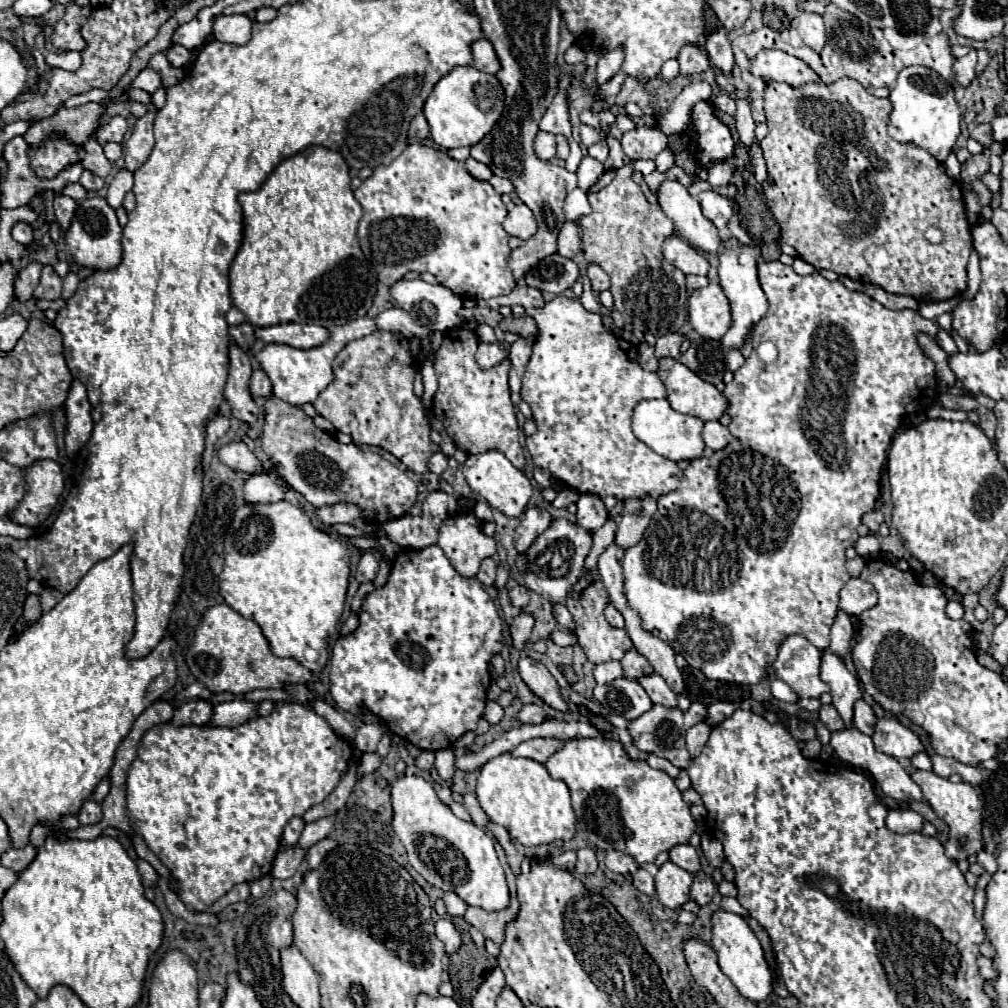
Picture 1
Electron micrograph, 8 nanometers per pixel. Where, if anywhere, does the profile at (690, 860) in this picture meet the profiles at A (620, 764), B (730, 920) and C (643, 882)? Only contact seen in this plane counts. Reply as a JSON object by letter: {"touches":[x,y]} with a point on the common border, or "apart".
{"A":{"touches":[677,845]},"B":"apart","C":"apart"}

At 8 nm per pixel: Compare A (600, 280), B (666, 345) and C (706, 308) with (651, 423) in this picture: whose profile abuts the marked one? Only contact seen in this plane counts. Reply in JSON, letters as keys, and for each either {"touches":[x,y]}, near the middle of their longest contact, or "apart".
{"A":"apart","B":"apart","C":"apart"}

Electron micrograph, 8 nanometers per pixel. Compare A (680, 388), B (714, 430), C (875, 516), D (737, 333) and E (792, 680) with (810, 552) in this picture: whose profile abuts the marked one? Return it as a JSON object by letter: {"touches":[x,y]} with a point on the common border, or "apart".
{"A":{"touches":[727,401]},"B":{"touches":[728,443]},"C":{"touches":[866,513]},"D":{"touches":[763,293]},"E":{"touches":[792,635]}}

